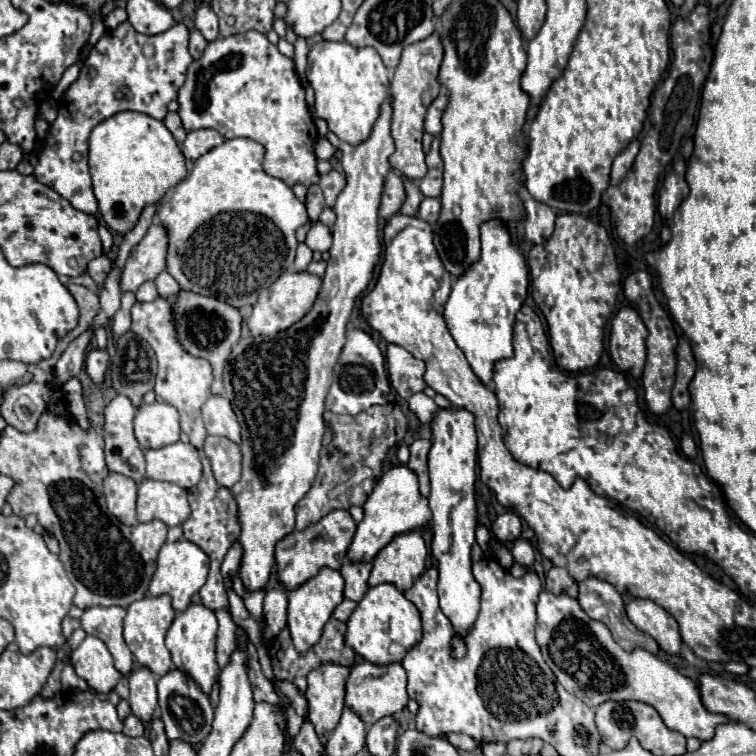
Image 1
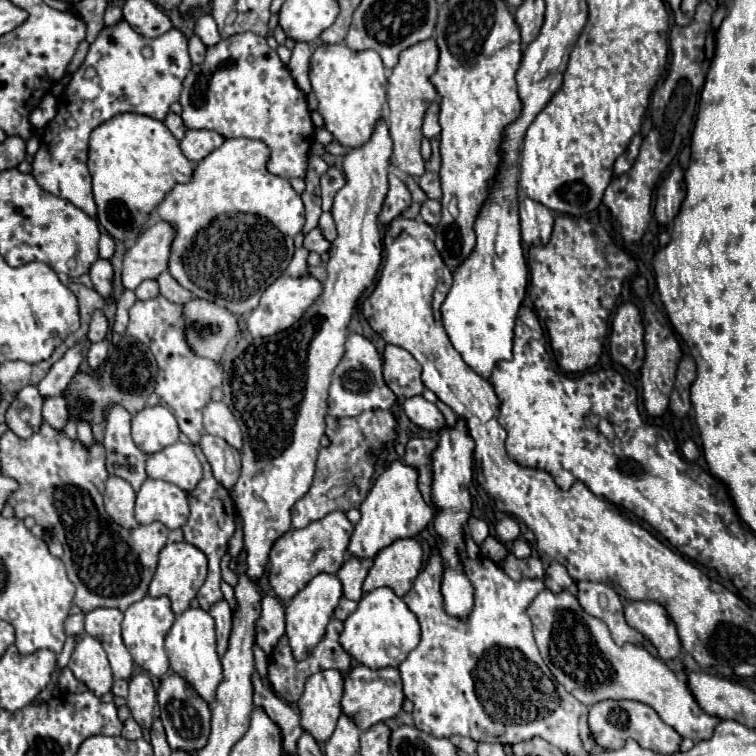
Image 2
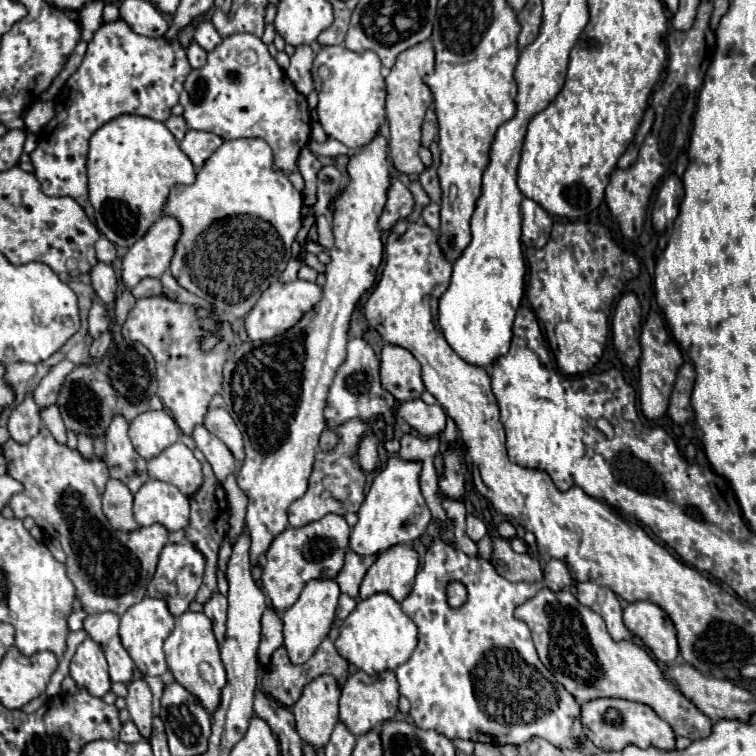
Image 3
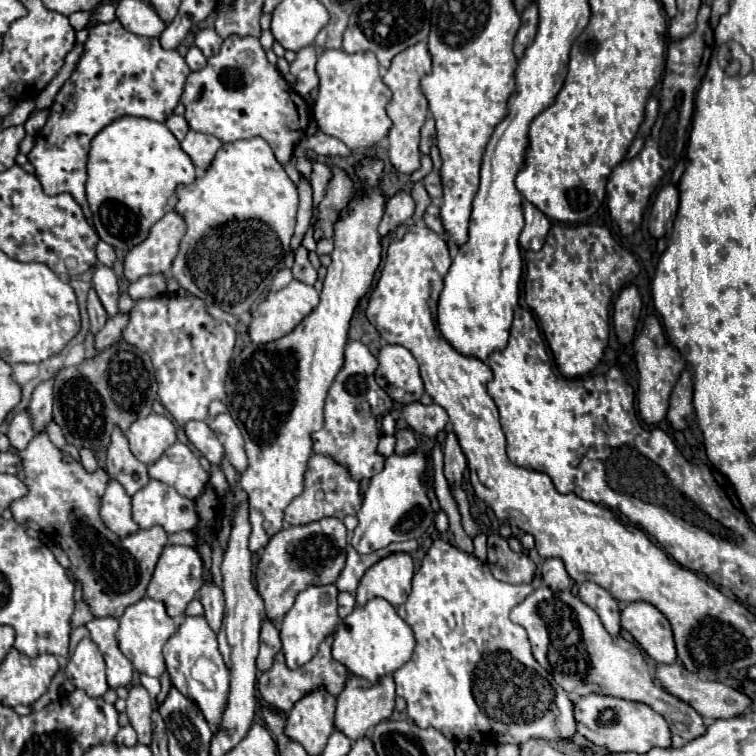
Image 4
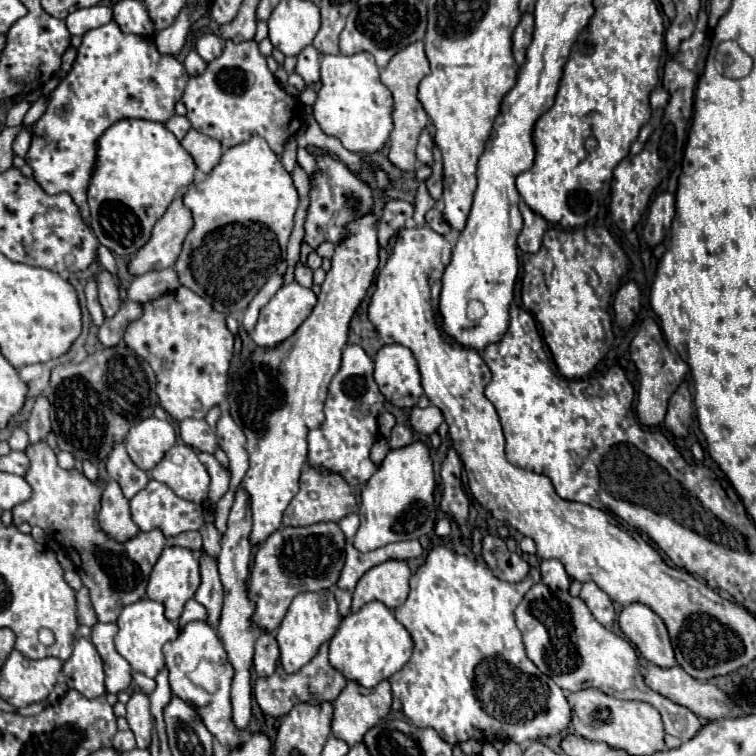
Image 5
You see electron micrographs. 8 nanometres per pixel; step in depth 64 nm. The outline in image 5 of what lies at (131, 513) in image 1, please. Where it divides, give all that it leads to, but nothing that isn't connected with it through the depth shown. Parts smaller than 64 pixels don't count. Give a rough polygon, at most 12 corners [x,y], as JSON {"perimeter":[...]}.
{"perimeter":[[114,480],[104,486],[98,524],[120,544],[140,532]]}

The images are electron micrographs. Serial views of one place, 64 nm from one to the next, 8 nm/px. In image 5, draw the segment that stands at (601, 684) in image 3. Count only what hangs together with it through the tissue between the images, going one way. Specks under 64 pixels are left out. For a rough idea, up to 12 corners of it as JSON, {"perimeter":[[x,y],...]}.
{"perimeter":[[568,592],[516,608],[526,656],[562,690],[652,704],[690,740],[694,712],[644,684],[632,644]]}

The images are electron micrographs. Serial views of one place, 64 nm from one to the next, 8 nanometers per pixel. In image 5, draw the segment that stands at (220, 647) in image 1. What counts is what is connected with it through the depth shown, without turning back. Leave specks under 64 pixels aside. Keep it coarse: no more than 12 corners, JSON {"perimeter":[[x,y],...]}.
{"perimeter":[[204,550],[196,600],[208,610],[208,624],[220,622],[224,590],[218,578],[216,558]]}

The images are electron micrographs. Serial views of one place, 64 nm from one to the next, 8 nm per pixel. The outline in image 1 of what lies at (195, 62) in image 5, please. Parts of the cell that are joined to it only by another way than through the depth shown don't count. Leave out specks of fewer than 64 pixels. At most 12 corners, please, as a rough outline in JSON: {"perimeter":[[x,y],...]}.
{"perimeter":[[198,30],[190,32],[190,56],[202,56],[206,44]]}

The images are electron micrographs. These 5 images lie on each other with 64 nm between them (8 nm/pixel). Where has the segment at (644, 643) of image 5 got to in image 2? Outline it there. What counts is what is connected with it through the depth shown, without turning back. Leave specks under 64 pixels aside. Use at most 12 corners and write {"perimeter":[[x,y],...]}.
{"perimeter":[[630,602],[624,618],[654,644],[662,660],[680,654],[664,606]]}

